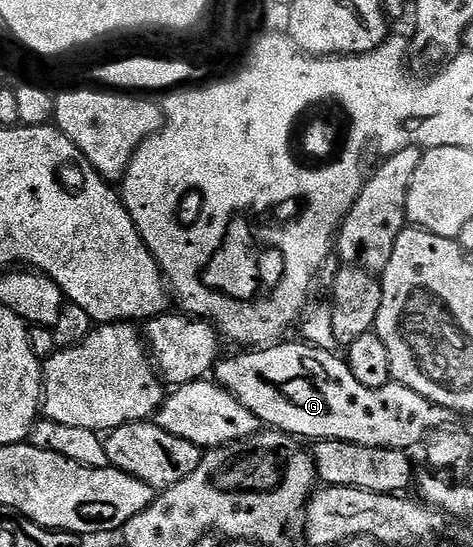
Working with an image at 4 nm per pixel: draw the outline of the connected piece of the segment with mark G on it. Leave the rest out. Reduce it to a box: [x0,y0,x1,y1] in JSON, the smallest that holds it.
[213,340,452,451]

